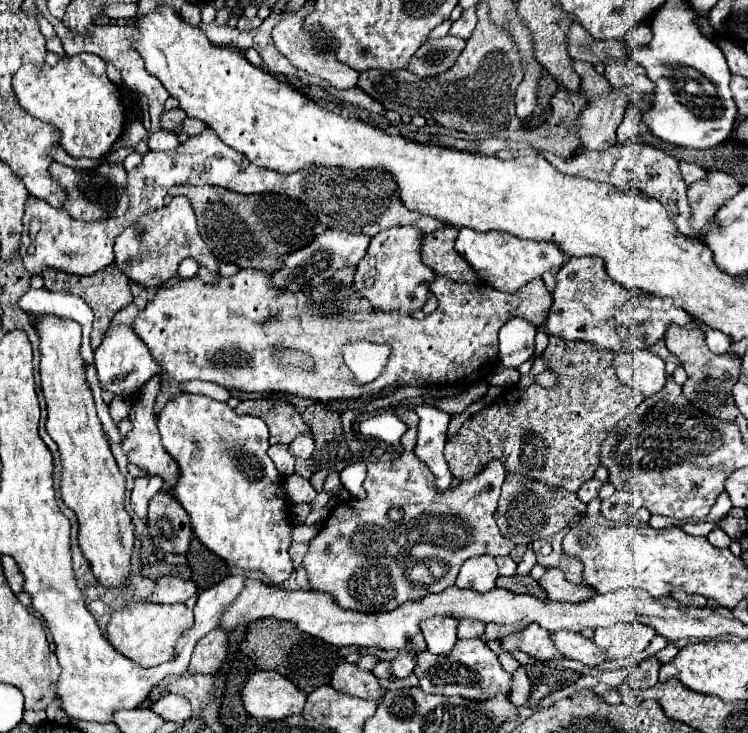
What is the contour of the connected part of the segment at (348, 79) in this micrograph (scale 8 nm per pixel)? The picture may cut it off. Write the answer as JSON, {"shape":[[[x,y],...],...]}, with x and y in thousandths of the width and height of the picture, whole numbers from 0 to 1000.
{"shape":[[[410,1],[402,12],[378,18],[376,29],[365,37],[365,56],[368,56],[370,67],[397,94],[405,94],[405,97],[410,97],[416,102],[426,102],[426,105],[437,108],[451,121],[472,121],[472,119],[477,119],[480,100],[475,94],[464,94],[448,78],[448,64],[453,64],[453,59],[448,59],[448,53],[443,53],[443,48],[437,48],[434,42],[426,42],[426,37],[413,37],[413,40],[408,37],[408,26],[410,26],[410,20],[416,15],[418,15],[418,1]]]}

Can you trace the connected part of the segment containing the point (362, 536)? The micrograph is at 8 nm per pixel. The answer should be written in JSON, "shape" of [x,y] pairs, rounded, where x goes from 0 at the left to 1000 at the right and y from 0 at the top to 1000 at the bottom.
{"shape":[[[531,558],[528,566],[544,577],[544,588],[536,596],[539,618],[525,629],[491,632],[491,653],[485,656],[491,678],[485,683],[464,681],[456,683],[437,711],[432,711],[426,730],[413,741],[413,752],[405,760],[405,774],[413,784],[418,804],[445,812],[448,823],[461,831],[485,836],[523,834],[541,820],[566,817],[576,809],[590,809],[608,798],[616,771],[640,757],[680,757],[689,741],[675,735],[662,714],[662,694],[670,673],[670,659],[675,653],[675,637],[670,626],[651,632],[640,648],[614,659],[606,667],[587,670],[582,664],[579,645],[560,629],[552,618],[557,599],[557,566],[552,558]]]}

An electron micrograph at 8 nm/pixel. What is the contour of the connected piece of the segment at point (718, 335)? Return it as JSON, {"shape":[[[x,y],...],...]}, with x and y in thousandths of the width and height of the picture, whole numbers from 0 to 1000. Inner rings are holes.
{"shape":[[[945,449],[945,452],[943,452],[943,462],[945,462],[945,473],[948,473],[953,482],[961,482],[961,484],[972,482],[975,468],[977,468],[975,457],[969,457],[969,454],[964,454],[964,452],[956,452],[956,449]]]}

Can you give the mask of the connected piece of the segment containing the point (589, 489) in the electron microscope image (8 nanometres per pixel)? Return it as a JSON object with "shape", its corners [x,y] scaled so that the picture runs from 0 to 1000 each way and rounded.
{"shape":[[[785,653],[785,659],[779,659],[779,664],[771,670],[771,678],[779,683],[779,686],[787,686],[793,683],[795,678],[801,678],[801,667],[803,667],[803,656],[801,653]]]}

